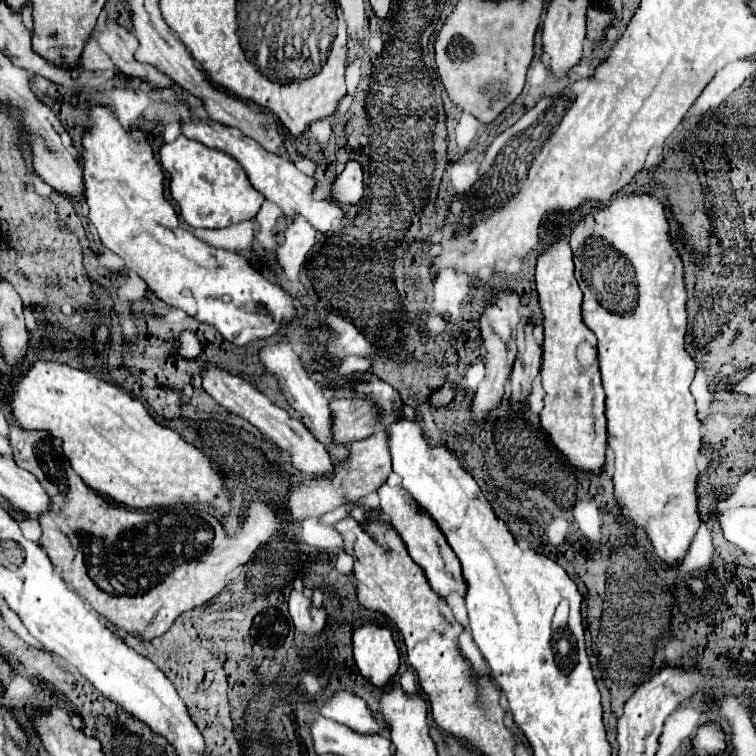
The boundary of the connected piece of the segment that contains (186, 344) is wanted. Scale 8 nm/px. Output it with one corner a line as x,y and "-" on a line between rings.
183,332
179,340
181,340
179,352
181,352
185,358
195,358
195,356
199,356
199,354
203,352
201,342
199,342
199,338
197,338
195,332

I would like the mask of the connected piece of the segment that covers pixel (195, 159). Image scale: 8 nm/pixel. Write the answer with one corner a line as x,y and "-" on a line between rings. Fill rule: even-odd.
179,136
175,142
161,146
159,160
163,170
171,178
169,182
171,198
179,204
181,218
191,228
213,230
251,220
265,200
263,194
259,194
251,186
239,162
235,162
229,154
223,154
221,150
211,150
203,146
201,142

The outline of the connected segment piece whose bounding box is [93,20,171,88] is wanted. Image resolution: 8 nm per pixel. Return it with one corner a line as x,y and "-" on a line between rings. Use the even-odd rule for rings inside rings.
107,20
105,28
99,32
95,30
93,36
95,34
97,34
97,42
99,42
101,50
113,60
113,64
123,74
145,78
153,88
171,84
171,78
167,78
167,74
155,70
155,66
147,66
147,64
135,60
135,50
139,46
139,42
129,30
119,26
117,20

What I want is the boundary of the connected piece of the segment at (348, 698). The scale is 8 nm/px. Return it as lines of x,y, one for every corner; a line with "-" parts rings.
349,690
335,692
327,702
323,702
323,706
319,708
319,714
349,726
359,734
379,734
387,730
383,720
369,710
365,700
361,700
357,694

